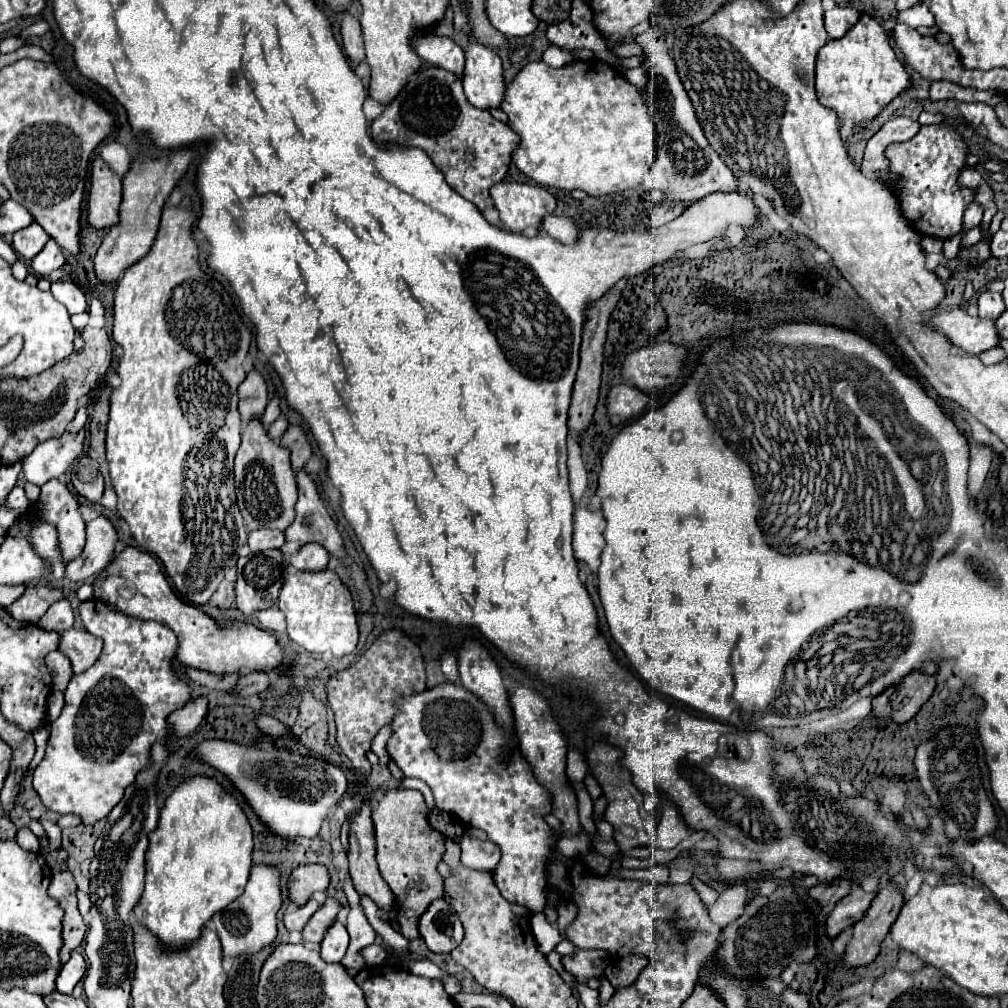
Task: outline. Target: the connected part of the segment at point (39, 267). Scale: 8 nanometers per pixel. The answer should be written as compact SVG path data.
M50 239L46 243L46 247L32 259L32 269L36 275L40 277L46 277L50 275L54 269L60 269L64 265L64 255L62 255L62 249Z

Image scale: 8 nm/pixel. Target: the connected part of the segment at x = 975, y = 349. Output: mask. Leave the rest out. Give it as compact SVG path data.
M964 309L940 313L930 319L930 325L936 331L942 331L956 347L962 347L962 351L970 355L980 355L982 351L1000 345L1000 335L994 321L970 317Z

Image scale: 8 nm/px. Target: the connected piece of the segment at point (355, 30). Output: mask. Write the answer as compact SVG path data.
M344 11L342 15L344 15L342 17L342 41L344 41L346 55L352 61L360 63L360 61L364 61L364 41L362 41L360 23L350 11Z

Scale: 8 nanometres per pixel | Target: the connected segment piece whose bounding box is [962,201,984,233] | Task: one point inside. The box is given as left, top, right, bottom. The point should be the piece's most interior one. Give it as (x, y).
(973, 216)

